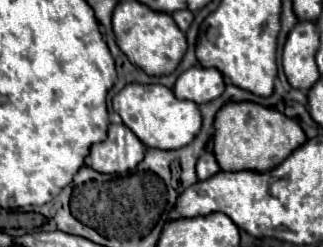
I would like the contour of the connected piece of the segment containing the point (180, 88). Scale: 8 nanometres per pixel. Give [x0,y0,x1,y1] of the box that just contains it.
[174,65,224,103]

